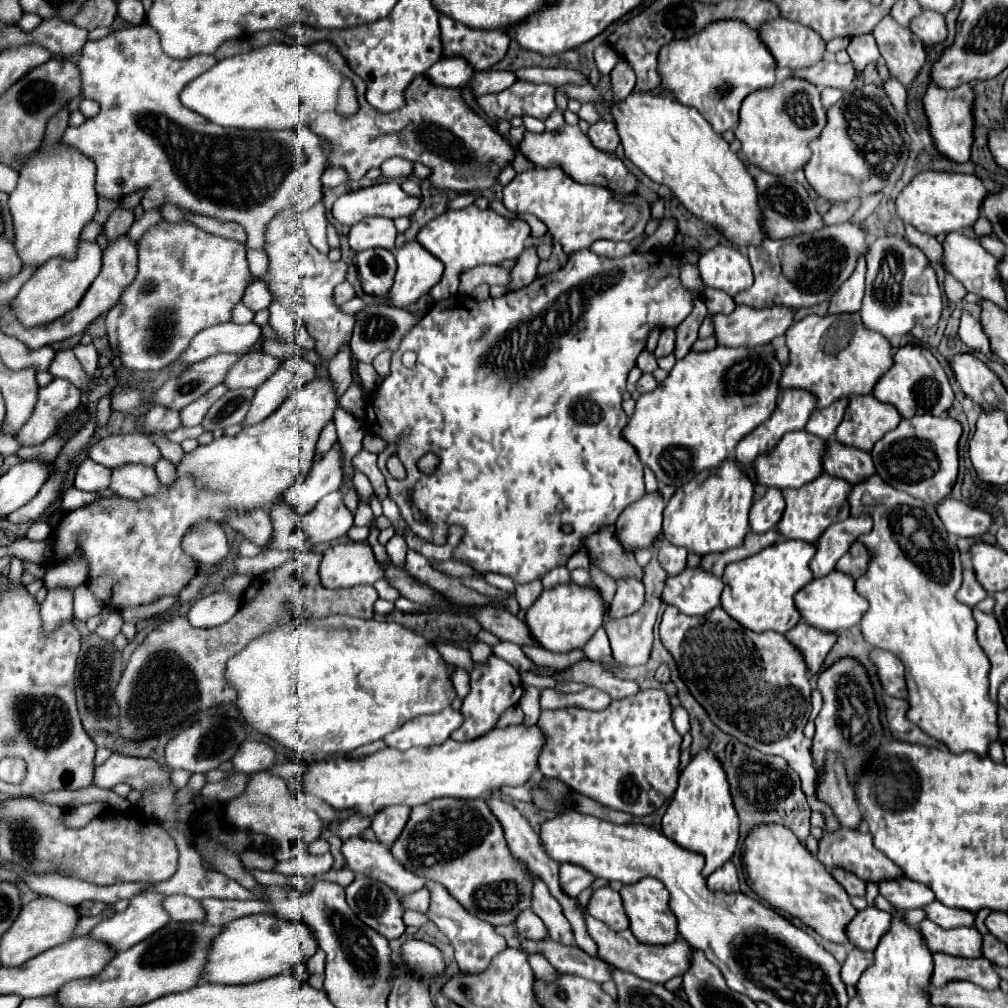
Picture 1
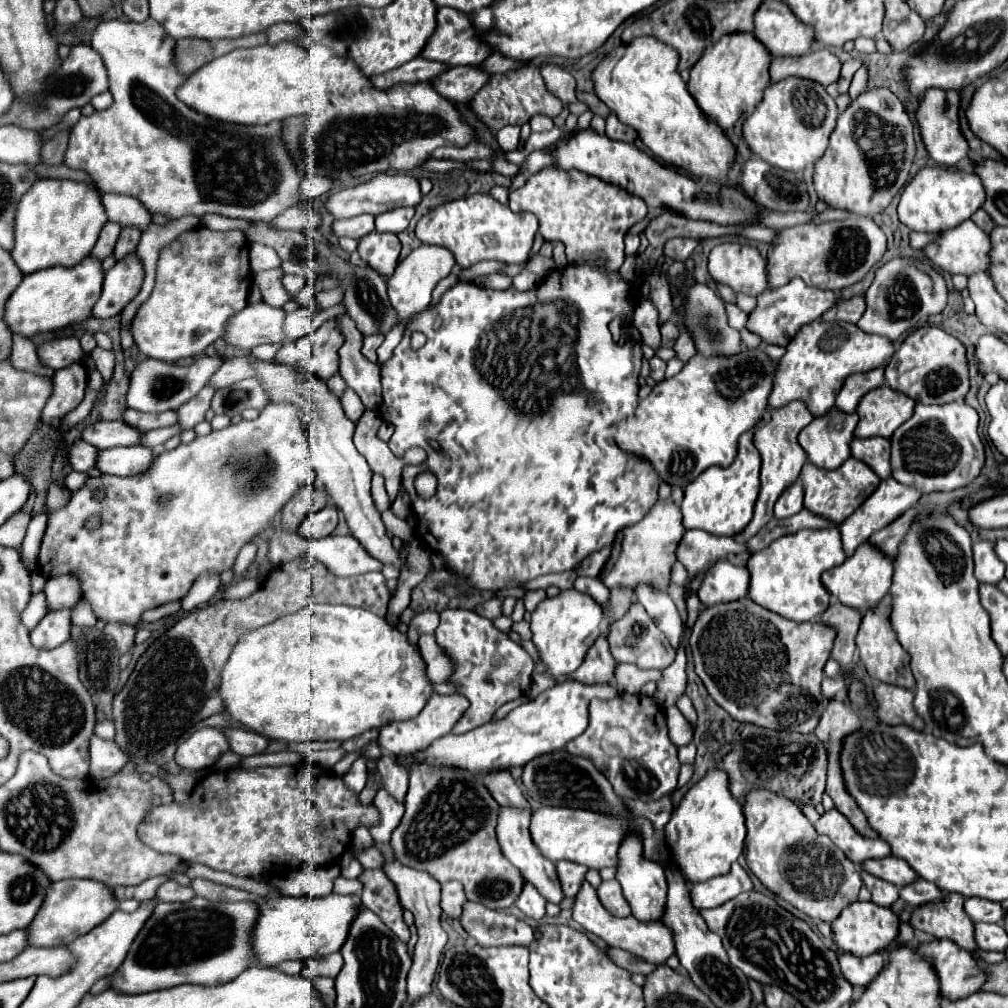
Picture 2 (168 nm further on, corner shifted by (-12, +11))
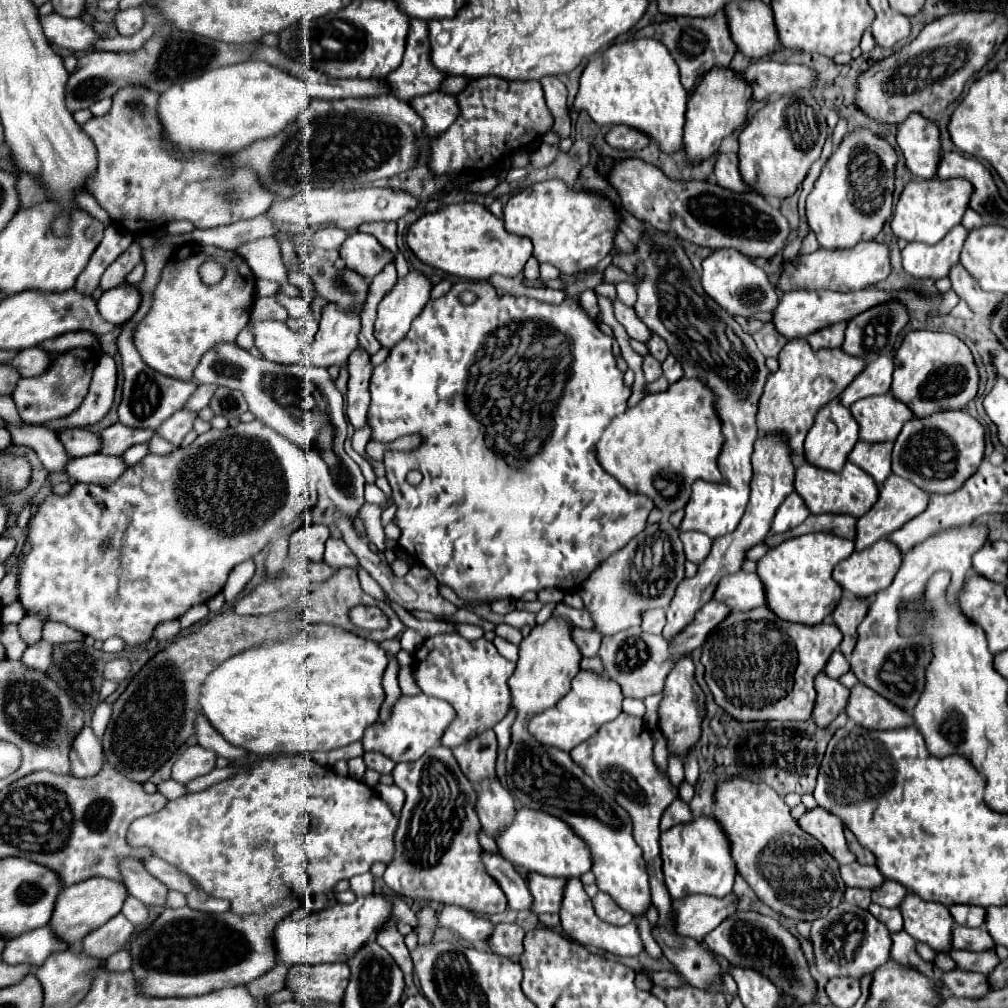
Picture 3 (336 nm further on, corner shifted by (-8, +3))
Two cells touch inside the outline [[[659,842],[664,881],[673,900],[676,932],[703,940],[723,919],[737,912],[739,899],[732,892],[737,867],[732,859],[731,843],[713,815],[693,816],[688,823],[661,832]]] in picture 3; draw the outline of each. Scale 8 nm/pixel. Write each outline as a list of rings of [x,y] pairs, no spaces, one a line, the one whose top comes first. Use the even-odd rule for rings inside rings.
[[[713,815],[693,816],[688,823],[661,832],[659,842],[664,881],[672,900],[692,894],[724,897],[732,892],[737,867],[732,859],[731,843]]]
[[[734,892],[724,897],[707,894],[685,895],[673,900],[676,932],[682,936],[703,940],[733,912],[737,912],[739,899]]]

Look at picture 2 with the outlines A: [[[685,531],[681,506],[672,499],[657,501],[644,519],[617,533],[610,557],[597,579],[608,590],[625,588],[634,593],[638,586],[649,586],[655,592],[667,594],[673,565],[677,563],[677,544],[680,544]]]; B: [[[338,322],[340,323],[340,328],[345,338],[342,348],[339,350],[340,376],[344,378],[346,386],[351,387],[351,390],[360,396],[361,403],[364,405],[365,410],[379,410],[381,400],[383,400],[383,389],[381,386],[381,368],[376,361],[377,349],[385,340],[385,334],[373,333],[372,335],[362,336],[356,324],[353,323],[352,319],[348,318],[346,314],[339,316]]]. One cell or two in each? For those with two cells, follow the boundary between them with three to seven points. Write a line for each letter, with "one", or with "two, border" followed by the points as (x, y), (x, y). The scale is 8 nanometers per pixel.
A: one
B: two, border (363, 336), (361, 352), (369, 360), (375, 362)

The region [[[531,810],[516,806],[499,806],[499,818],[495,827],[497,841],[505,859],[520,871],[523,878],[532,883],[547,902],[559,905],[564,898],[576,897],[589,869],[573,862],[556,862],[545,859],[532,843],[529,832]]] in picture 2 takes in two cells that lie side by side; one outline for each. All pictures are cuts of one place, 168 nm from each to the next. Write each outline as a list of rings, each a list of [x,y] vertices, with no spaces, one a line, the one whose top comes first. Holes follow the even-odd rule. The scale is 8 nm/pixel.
[[[499,806],[499,818],[495,827],[497,841],[505,859],[520,871],[523,878],[532,883],[547,902],[559,905],[564,900],[564,894],[556,875],[555,863],[538,851],[532,843],[529,832],[531,810],[516,806]]]
[[[556,862],[555,869],[564,898],[576,897],[589,869],[573,862]]]

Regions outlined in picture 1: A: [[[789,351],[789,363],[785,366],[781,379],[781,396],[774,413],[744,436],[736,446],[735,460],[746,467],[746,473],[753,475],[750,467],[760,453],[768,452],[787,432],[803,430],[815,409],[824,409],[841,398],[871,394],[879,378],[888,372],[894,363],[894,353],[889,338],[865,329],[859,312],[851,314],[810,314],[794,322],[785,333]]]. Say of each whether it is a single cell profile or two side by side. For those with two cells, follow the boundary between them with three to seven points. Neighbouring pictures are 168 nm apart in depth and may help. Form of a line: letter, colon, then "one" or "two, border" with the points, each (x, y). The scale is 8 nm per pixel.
A: two, border (781, 391), (788, 387), (806, 389), (815, 395), (817, 408)

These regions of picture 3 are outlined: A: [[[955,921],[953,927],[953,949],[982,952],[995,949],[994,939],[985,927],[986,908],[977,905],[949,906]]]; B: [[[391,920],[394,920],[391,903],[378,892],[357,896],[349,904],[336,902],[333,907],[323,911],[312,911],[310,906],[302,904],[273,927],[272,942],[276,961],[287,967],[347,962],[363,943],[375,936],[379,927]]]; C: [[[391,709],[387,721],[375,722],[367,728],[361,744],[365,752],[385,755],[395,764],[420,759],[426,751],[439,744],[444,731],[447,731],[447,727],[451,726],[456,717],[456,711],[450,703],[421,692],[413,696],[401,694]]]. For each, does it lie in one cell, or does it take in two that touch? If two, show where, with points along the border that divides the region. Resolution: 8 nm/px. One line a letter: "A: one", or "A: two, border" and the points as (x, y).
A: two, border (955, 925), (970, 927), (984, 926)
B: one
C: one

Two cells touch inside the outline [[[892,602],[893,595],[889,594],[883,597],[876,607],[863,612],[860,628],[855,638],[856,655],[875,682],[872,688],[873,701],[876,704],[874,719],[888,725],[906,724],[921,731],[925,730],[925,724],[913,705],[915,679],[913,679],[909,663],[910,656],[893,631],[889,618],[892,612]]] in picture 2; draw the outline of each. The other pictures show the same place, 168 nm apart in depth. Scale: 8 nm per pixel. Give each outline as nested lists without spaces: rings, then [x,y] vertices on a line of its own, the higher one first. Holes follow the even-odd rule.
[[[889,594],[883,597],[876,607],[863,612],[860,628],[858,628],[855,638],[856,655],[874,682],[889,683],[889,685],[897,685],[903,687],[903,689],[913,690],[915,679],[913,679],[909,663],[910,656],[893,631],[889,618],[892,612],[892,602],[893,595]]]
[[[875,682],[872,688],[876,709],[874,719],[888,725],[909,725],[917,731],[925,730],[924,720],[916,713],[913,690],[889,683]]]

